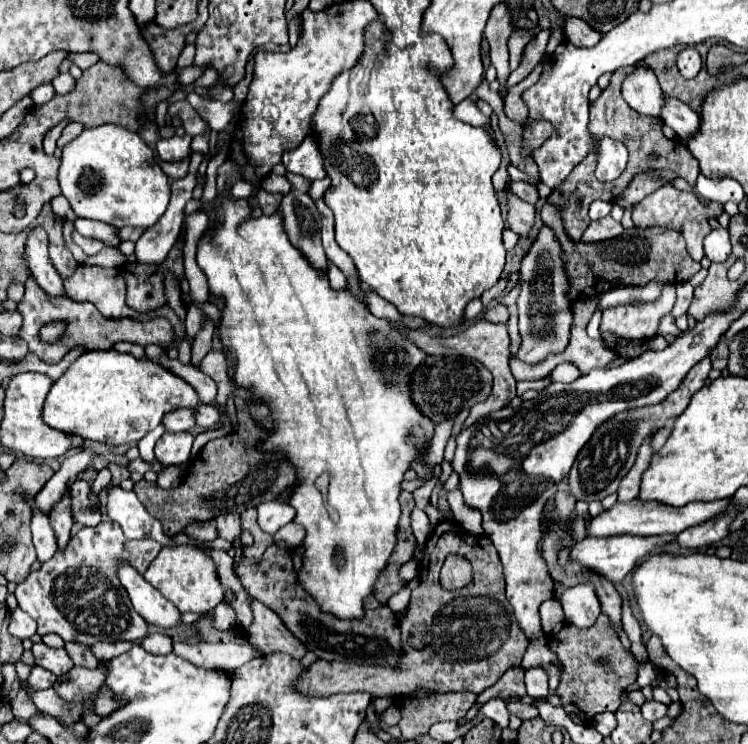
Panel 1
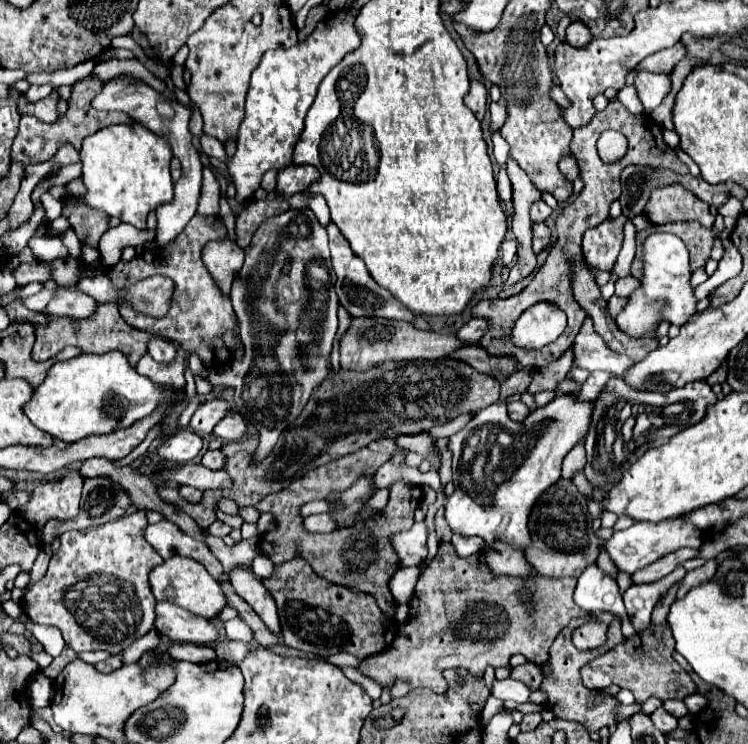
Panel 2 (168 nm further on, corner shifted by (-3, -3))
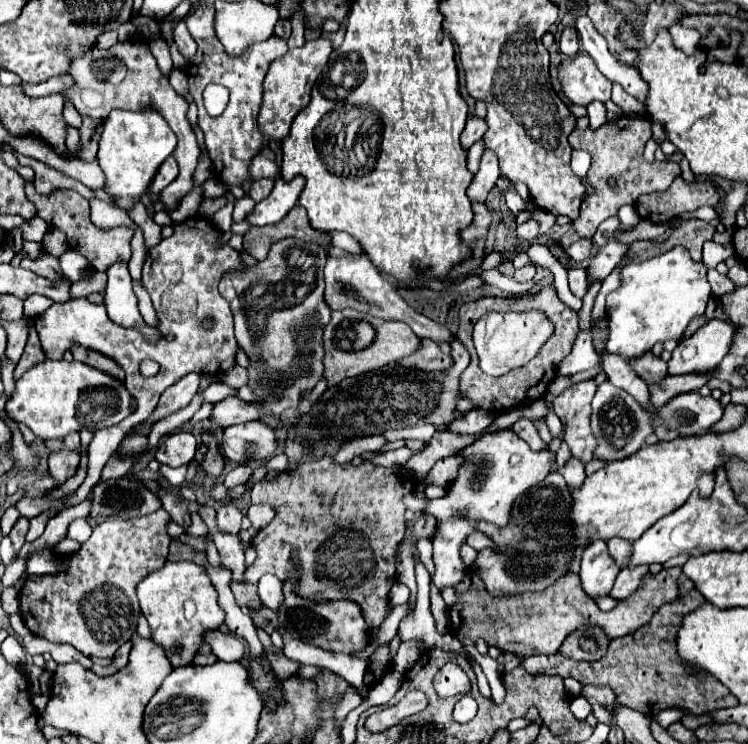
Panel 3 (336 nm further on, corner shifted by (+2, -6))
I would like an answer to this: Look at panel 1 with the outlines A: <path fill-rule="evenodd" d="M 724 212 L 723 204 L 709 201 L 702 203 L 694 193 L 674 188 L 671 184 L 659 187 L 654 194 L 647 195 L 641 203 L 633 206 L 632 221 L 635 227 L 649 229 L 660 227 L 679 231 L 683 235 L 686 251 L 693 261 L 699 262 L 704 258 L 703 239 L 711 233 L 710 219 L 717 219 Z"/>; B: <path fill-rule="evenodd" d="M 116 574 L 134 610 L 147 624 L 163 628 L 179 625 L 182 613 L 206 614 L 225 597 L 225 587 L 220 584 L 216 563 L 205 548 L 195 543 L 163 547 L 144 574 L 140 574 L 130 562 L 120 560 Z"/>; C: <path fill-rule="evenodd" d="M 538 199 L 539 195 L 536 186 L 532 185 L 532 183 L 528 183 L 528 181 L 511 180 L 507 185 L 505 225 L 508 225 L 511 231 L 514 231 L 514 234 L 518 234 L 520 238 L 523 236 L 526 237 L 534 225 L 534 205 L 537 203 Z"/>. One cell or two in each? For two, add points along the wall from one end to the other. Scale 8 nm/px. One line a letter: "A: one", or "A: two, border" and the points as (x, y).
A: one
B: two, border (143, 574), (162, 595), (180, 614)
C: two, border (507, 188), (520, 198), (533, 205)

